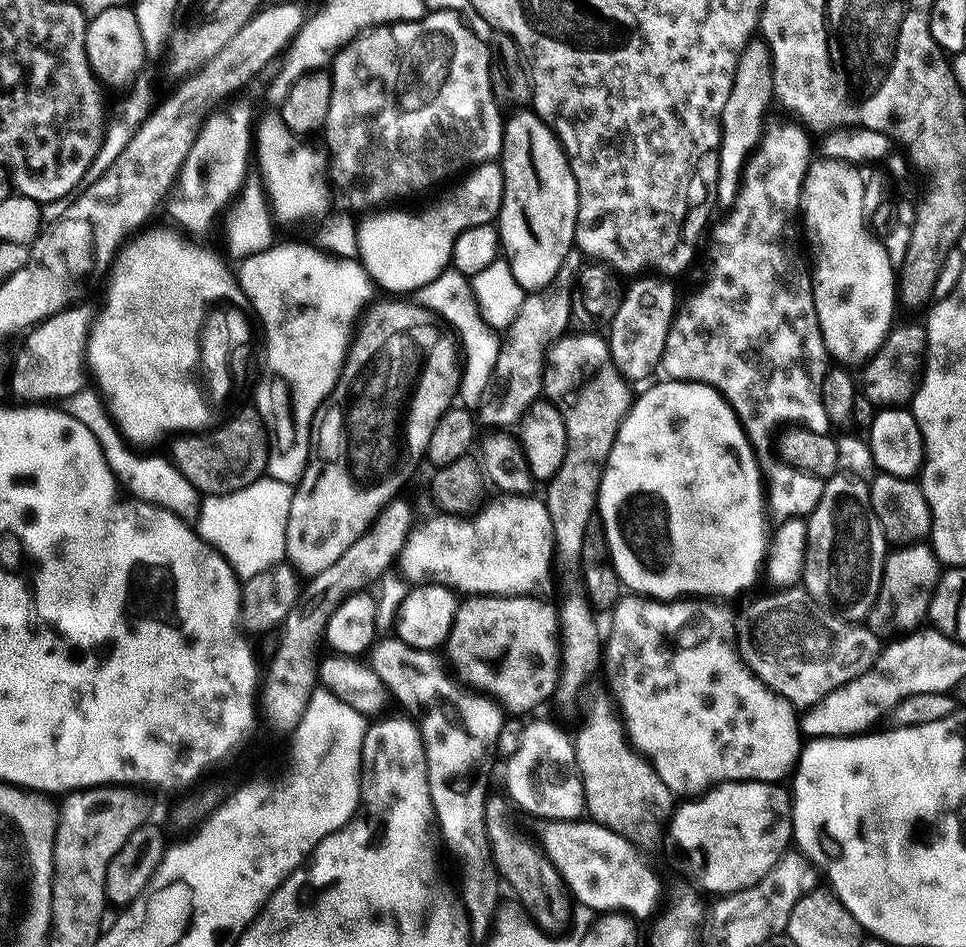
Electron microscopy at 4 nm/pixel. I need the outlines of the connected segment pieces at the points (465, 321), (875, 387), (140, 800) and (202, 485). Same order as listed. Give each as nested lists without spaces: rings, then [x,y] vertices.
[[[449,266],[442,274],[438,274],[438,278],[434,278],[434,282],[420,288],[418,302],[424,308],[428,308],[445,325],[448,323],[460,335],[458,344],[462,349],[464,372],[459,373],[458,400],[463,407],[476,410],[480,399],[484,400],[489,395],[489,385],[492,383],[493,374],[495,374],[495,363],[498,362],[502,340],[500,336],[496,337],[496,332],[492,329],[495,327],[485,319],[481,312],[476,295],[472,292],[471,279],[463,276],[457,268]]]
[[[923,323],[906,324],[902,328],[900,326],[893,327],[887,338],[882,342],[880,349],[863,365],[862,394],[866,398],[870,398],[870,402],[880,408],[902,408],[911,405],[916,393],[916,387],[920,385],[920,378],[924,370],[924,361],[927,354],[928,333]]]
[[[101,785],[67,793],[57,813],[53,874],[58,878],[96,878],[102,884],[110,858],[151,817],[150,800],[140,792],[132,786]]]
[[[248,406],[237,416],[221,423],[196,442],[179,440],[170,446],[170,459],[176,469],[204,496],[231,494],[250,486],[268,471],[268,428],[255,407]]]

